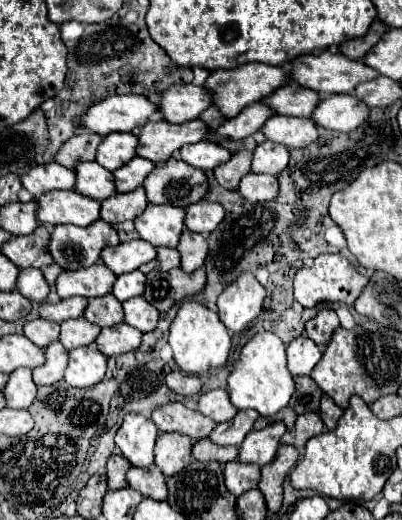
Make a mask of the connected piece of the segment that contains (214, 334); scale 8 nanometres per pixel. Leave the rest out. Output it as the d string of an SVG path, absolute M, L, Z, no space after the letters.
M184 301L170 327L170 347L174 351L174 361L184 373L200 375L210 369L220 369L226 365L232 339L224 323L220 321L218 313L210 311L206 305L200 305L196 301Z

